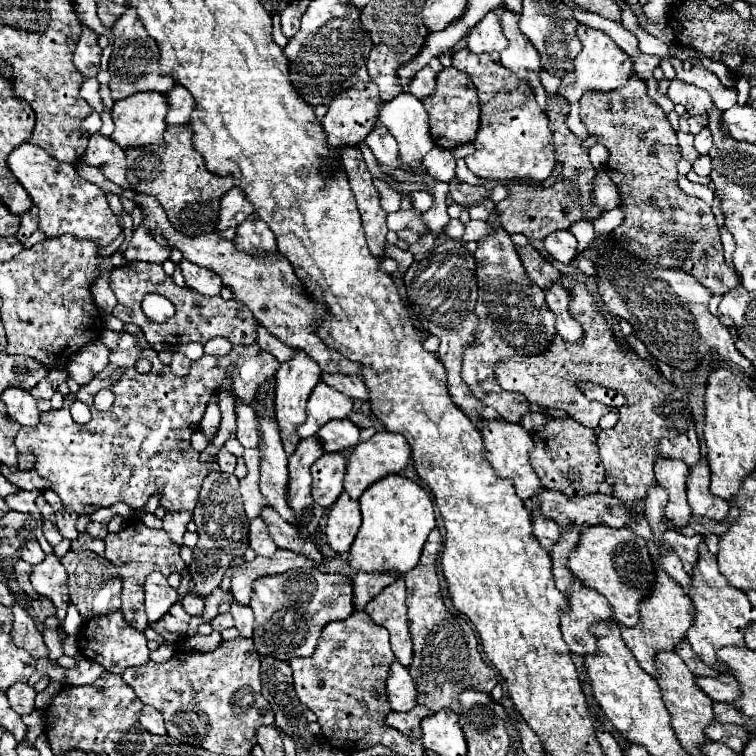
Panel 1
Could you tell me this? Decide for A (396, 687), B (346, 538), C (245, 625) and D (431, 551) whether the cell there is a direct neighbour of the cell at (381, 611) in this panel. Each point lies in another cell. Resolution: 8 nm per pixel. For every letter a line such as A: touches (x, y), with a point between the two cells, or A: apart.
A: touches (401, 663)
B: apart
C: apart
D: touches (407, 621)

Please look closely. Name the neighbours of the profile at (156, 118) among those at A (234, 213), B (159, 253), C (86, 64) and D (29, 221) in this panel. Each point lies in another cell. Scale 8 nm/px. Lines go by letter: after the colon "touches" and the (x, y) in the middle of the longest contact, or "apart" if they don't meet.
A: apart
B: apart
C: apart
D: apart

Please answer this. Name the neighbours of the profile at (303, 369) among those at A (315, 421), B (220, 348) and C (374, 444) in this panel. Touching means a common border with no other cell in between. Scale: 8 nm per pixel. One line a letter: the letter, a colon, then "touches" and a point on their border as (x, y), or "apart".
A: touches (306, 407)
B: apart
C: apart

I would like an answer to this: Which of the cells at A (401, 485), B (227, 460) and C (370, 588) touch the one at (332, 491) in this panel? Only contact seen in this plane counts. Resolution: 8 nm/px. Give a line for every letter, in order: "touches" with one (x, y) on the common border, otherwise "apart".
A: apart
B: apart
C: apart

